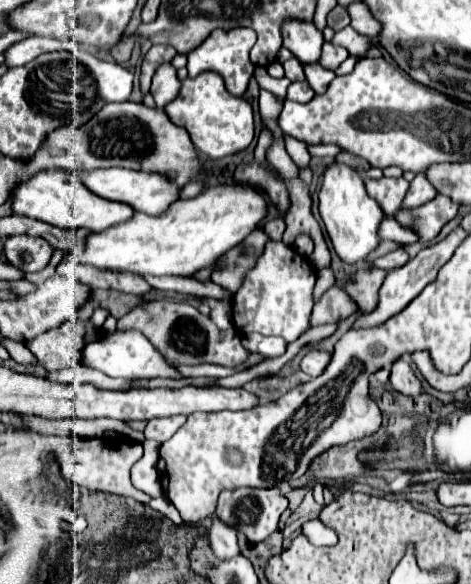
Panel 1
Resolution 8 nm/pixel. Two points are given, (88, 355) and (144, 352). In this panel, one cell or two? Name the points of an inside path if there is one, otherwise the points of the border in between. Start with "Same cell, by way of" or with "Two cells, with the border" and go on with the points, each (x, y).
Same cell, by way of (99, 362), (130, 362)

